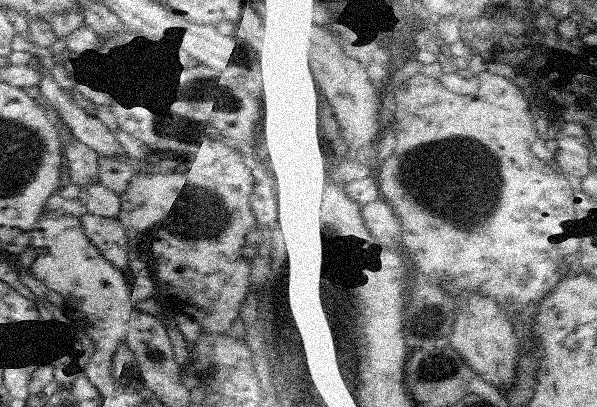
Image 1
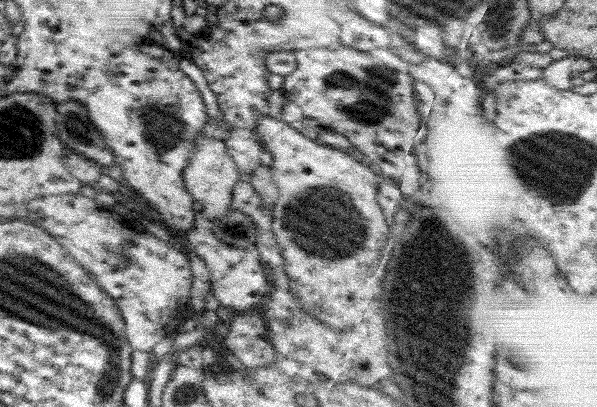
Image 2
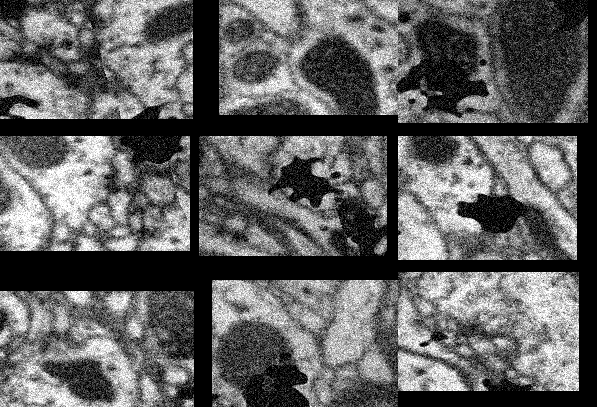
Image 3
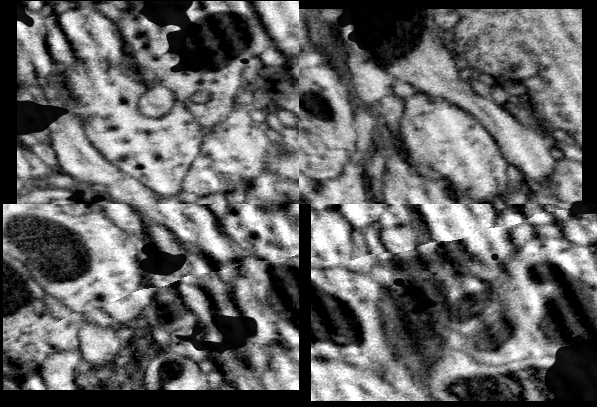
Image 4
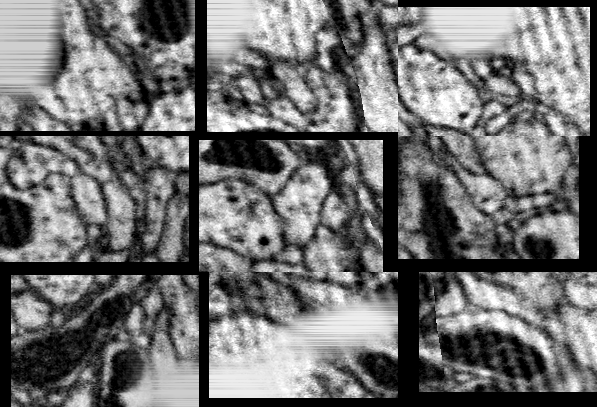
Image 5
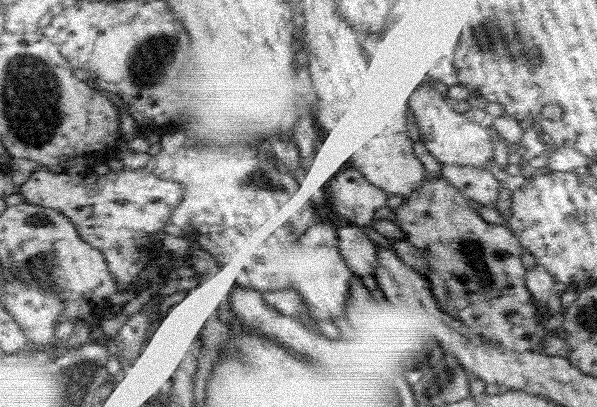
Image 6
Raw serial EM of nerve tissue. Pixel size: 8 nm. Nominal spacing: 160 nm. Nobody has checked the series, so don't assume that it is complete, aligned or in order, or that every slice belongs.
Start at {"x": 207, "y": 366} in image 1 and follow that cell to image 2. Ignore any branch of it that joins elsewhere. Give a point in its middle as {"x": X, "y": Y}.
{"x": 251, "y": 406}

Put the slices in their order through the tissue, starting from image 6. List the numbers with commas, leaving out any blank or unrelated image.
6, 5, 4, 3, 2, 1

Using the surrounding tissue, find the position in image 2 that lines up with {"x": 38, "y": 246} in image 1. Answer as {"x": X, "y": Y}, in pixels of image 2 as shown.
{"x": 193, "y": 207}

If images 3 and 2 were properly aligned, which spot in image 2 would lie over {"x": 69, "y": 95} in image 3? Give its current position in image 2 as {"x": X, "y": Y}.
{"x": 157, "y": 78}

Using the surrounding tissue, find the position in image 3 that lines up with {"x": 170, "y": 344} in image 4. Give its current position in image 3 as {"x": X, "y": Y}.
{"x": 116, "y": 244}

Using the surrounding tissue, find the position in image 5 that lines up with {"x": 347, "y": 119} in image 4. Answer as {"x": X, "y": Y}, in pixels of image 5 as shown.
{"x": 349, "y": 85}

